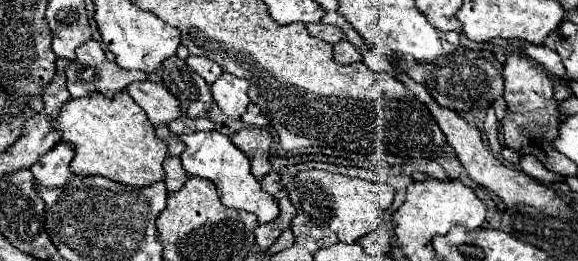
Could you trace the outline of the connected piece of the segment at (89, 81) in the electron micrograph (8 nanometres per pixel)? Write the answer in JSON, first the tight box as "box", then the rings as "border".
{"box":[65,39,147,97],"border":[[[89,39],[87,43],[83,43],[81,47],[75,49],[75,59],[69,61],[65,75],[67,75],[67,89],[69,89],[71,97],[87,97],[91,93],[103,93],[105,97],[113,97],[115,93],[123,91],[129,83],[147,79],[147,75],[143,71],[129,71],[129,69],[119,67],[117,63],[107,61],[101,45],[95,39]]]}

